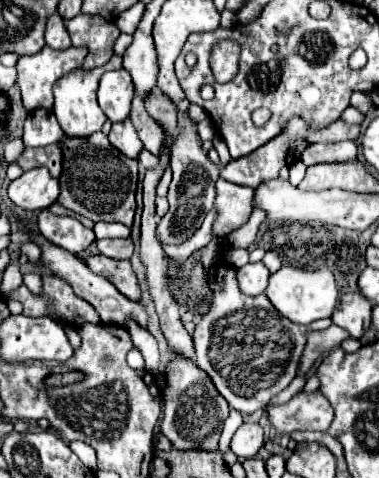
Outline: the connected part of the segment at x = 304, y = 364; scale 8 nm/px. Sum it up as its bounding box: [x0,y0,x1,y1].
[298,324,348,376]

